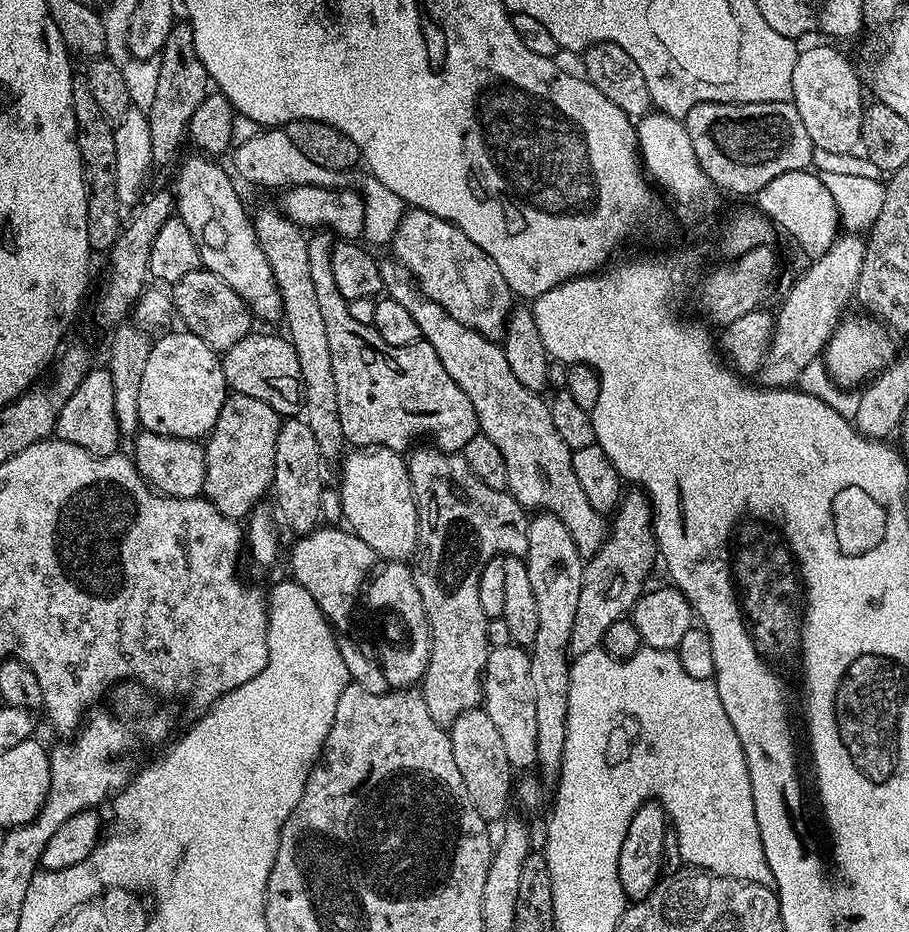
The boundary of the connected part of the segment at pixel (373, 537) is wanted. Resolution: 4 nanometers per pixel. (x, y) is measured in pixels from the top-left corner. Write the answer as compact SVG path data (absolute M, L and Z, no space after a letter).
M389 448L352 450L348 454L343 457L344 469L340 472L340 512L344 515L343 523L352 535L362 538L362 542L366 542L366 546L370 546L377 557L384 558L388 547L398 547L400 535L407 528L415 529L418 524L408 461L401 453Z

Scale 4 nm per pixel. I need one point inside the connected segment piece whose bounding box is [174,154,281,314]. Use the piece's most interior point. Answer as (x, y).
(204, 197)

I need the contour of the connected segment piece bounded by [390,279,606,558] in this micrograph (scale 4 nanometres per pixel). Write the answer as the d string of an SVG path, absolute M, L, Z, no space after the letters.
M407 279L404 280L398 281L392 292L390 288L391 299L402 302L402 306L406 306L406 310L414 318L414 322L418 322L423 343L434 346L434 354L438 354L442 366L446 366L446 374L450 374L450 378L454 378L457 386L470 398L474 414L480 423L480 432L488 436L490 442L498 446L498 450L502 450L502 458L508 471L507 491L525 510L543 510L559 518L574 538L580 555L585 558L595 556L606 539L606 520L601 512L590 506L574 474L573 451L566 446L566 442L562 442L562 438L558 438L558 430L554 430L554 422L550 418L550 407L546 400L543 400L545 397L530 391L526 386L522 386L522 382L518 382L518 378L514 378L510 362L506 362L504 349L495 339L475 332L473 328L467 328L465 324L454 319L445 308L438 306L438 302L425 298Z

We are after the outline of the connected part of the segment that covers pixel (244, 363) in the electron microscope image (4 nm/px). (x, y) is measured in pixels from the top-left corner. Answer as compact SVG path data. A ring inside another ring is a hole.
M249 334L234 342L228 352L223 353L224 377L232 392L240 392L250 398L258 398L258 402L266 402L282 418L292 418L301 411L304 399L304 384L302 370L299 368L298 355L291 341L280 336L256 336Z

